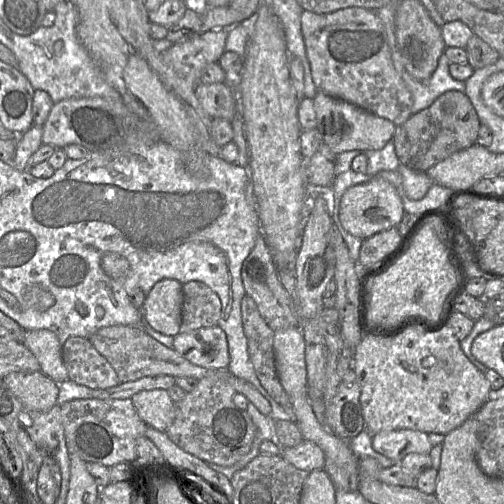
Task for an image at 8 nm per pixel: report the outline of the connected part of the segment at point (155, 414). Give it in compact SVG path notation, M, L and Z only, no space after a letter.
M155 389L136 393L132 402L140 418L150 427L166 433L175 416L175 402L168 390Z

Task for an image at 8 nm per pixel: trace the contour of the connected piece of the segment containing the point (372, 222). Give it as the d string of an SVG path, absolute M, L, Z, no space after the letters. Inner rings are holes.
M379 174L369 181L348 188L341 197L339 219L352 235L361 239L398 227L404 215L404 207L395 186Z

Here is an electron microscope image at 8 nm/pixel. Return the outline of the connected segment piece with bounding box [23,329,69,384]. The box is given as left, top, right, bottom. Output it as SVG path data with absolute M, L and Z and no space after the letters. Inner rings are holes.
M48 329L26 330L23 344L37 358L41 371L57 384L69 379L57 334Z

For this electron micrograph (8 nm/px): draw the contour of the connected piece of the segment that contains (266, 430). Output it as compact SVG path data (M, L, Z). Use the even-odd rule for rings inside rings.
M268 402L272 408L270 416L263 415L253 403L248 403L246 411L257 428L256 437L252 443L250 451L235 466L224 467L211 464L211 467L214 470L223 473L230 479L231 475L236 469L245 466L248 462L260 454L259 446L261 442L266 440L272 440L276 442L277 432L275 427L275 420L283 420L283 415L279 410L285 409L277 402Z

